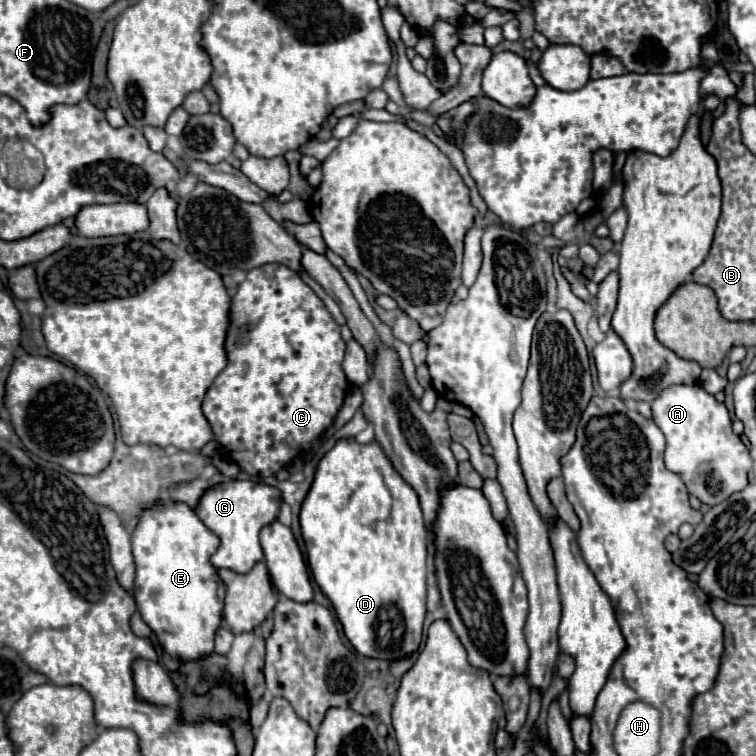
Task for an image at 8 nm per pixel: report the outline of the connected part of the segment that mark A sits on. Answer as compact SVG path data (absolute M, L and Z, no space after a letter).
M677 385L665 389L655 401L653 401L653 421L663 431L667 439L665 449L665 465L669 471L675 471L683 477L689 493L697 495L701 503L717 505L725 501L729 495L741 491L749 483L749 471L751 471L751 455L747 447L741 443L741 439L731 429L731 419L723 403L717 403L713 395L705 393L701 385Z

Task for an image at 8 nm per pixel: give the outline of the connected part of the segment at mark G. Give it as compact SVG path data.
M227 481L213 489L209 489L199 505L197 505L197 517L205 523L207 529L211 529L219 539L221 545L217 553L211 557L213 567L221 569L233 569L237 573L247 573L253 569L255 563L263 561L263 549L259 543L259 533L265 525L271 525L279 517L281 509L281 491L277 487L255 483L255 481Z

